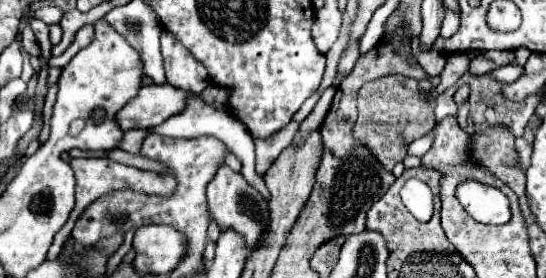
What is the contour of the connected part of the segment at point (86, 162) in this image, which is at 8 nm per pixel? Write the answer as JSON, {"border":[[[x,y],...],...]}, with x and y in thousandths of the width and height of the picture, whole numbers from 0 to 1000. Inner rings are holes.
{"border":[[[132,572],[128,594],[132,594],[136,637],[139,637],[139,745],[136,745],[136,759],[128,766],[121,806],[101,845],[97,874],[86,910],[84,928],[88,935],[99,935],[106,924],[121,860],[132,849],[136,802],[139,802],[143,781],[147,781],[147,766],[154,759],[154,745],[165,737],[172,716],[179,716],[187,694],[198,694],[198,687],[205,687],[205,680],[238,673],[238,680],[253,680],[253,687],[267,687],[267,694],[286,694],[286,701],[311,709],[322,673],[322,647],[313,629],[297,633],[288,622],[271,622],[271,615],[260,615],[249,608],[249,601],[220,594],[220,586],[201,579],[201,572]]]}

